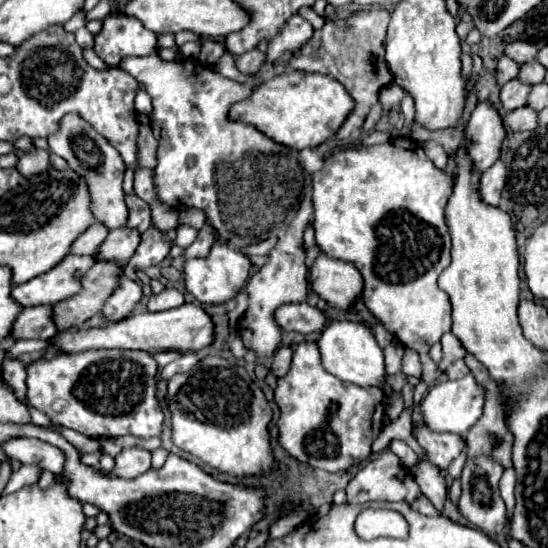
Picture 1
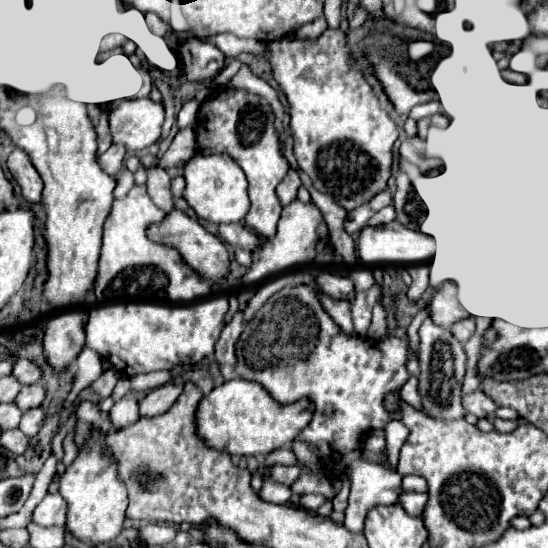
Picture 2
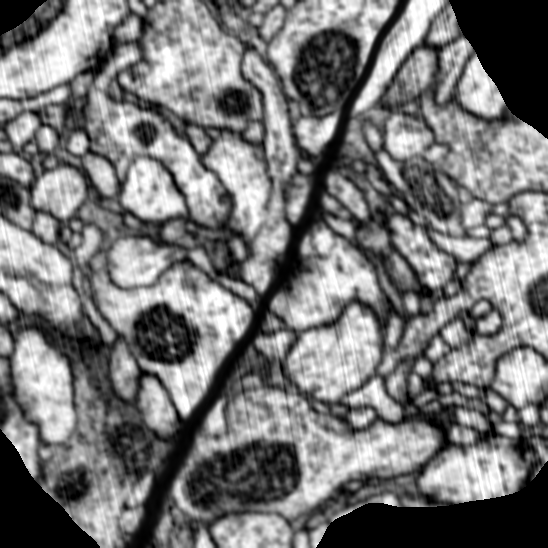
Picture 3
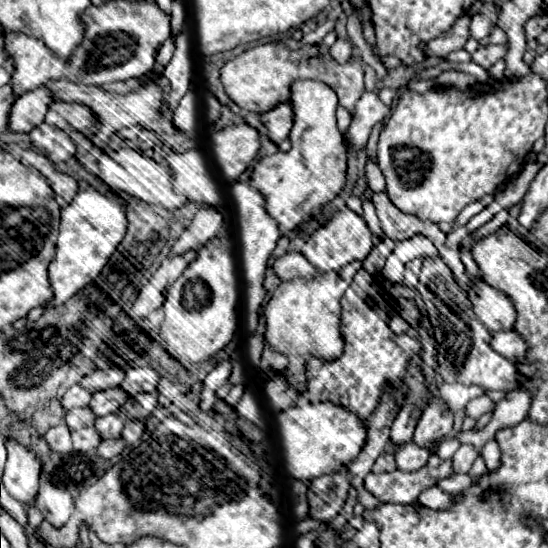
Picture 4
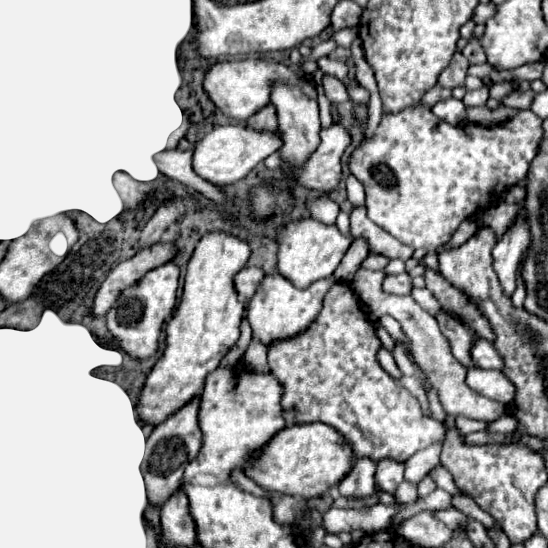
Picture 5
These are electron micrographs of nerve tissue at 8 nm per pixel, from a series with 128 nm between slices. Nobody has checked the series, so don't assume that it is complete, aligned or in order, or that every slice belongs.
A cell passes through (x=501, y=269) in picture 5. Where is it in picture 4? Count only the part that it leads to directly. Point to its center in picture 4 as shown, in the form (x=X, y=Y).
(x=543, y=190)

